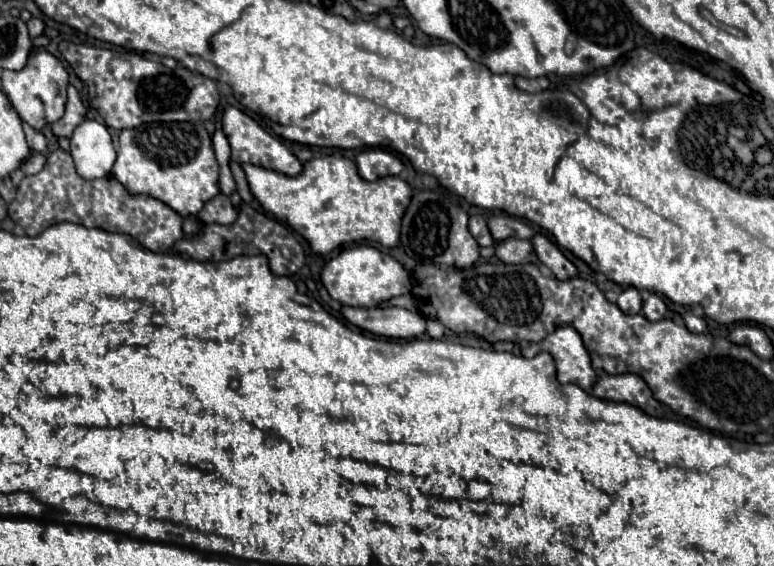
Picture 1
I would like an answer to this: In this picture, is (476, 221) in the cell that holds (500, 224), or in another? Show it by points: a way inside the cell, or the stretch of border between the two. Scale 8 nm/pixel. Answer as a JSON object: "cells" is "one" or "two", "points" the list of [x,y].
{"cells":"two","points":[[486,215],[490,233],[492,234],[492,237],[494,238],[495,242]]}

